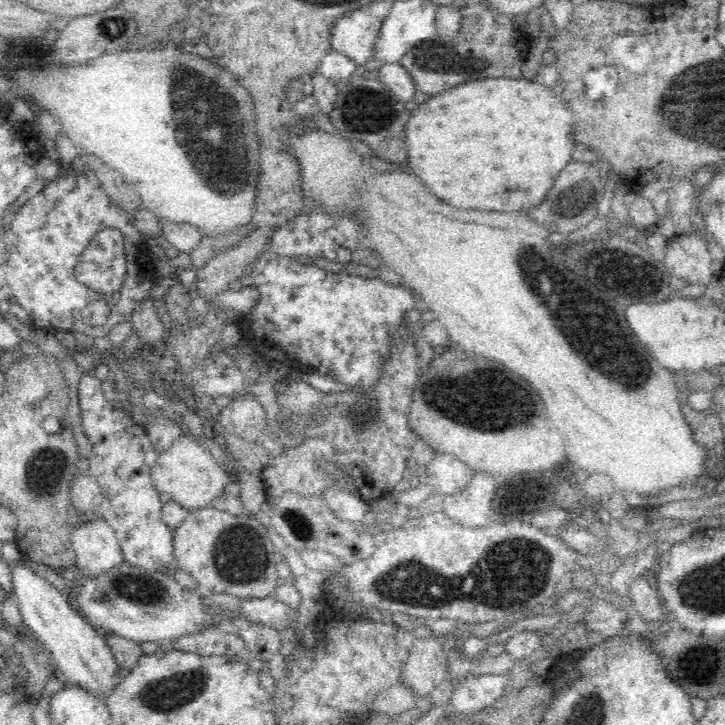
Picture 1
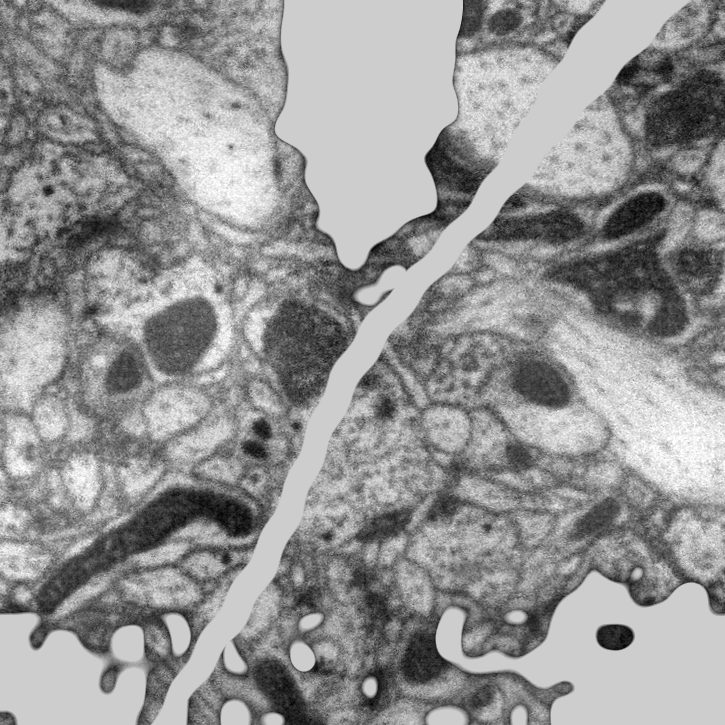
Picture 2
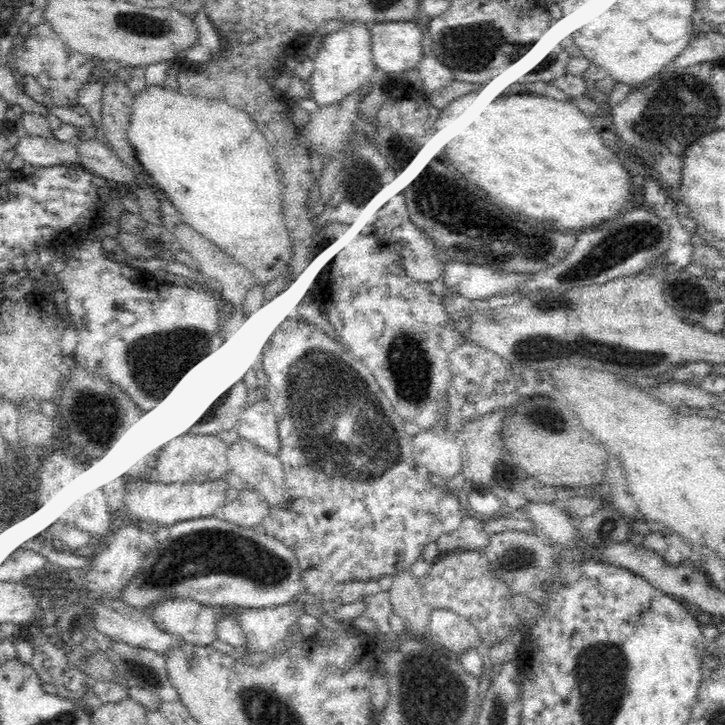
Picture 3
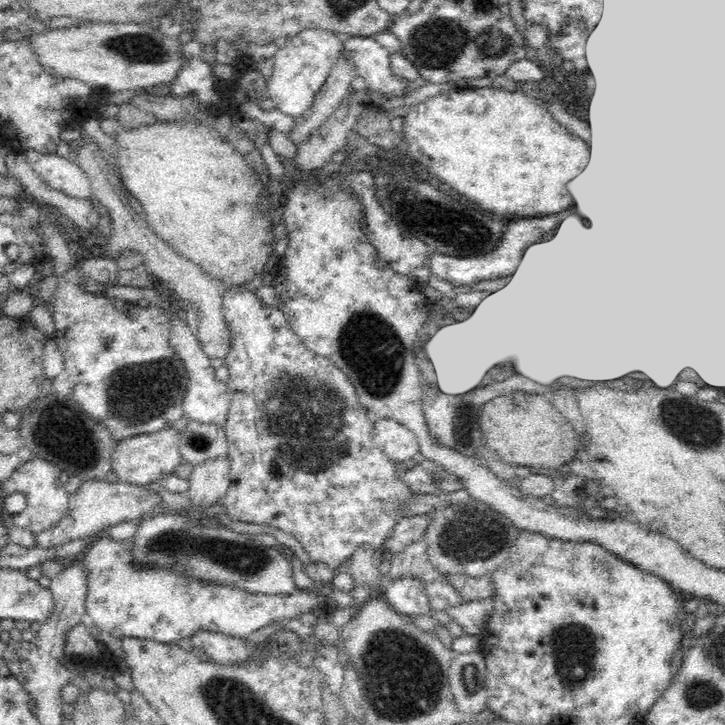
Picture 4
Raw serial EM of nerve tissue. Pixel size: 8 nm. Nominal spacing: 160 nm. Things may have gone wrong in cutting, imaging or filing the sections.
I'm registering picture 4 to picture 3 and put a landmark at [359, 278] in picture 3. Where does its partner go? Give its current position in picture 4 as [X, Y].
[318, 278]

